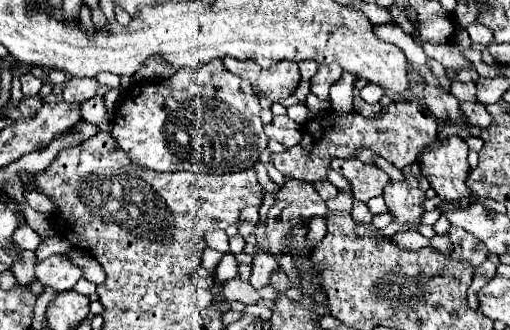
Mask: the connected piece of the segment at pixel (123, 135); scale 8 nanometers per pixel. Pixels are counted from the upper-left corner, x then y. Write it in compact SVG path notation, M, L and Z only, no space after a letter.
M221 59L203 63L201 67L181 67L173 77L155 83L141 83L129 89L113 119L113 137L129 159L139 167L149 167L153 171L191 171L191 173L225 173L243 171L259 161L259 155L267 147L267 135L259 119L261 105L249 81L229 73Z

